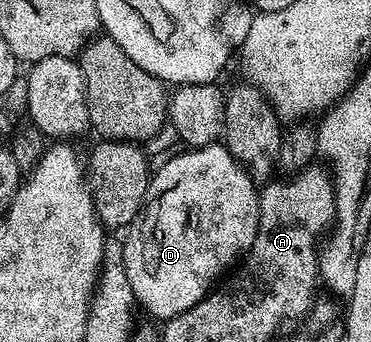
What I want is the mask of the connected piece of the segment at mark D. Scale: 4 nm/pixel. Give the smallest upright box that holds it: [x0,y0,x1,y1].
[124,142,260,322]

